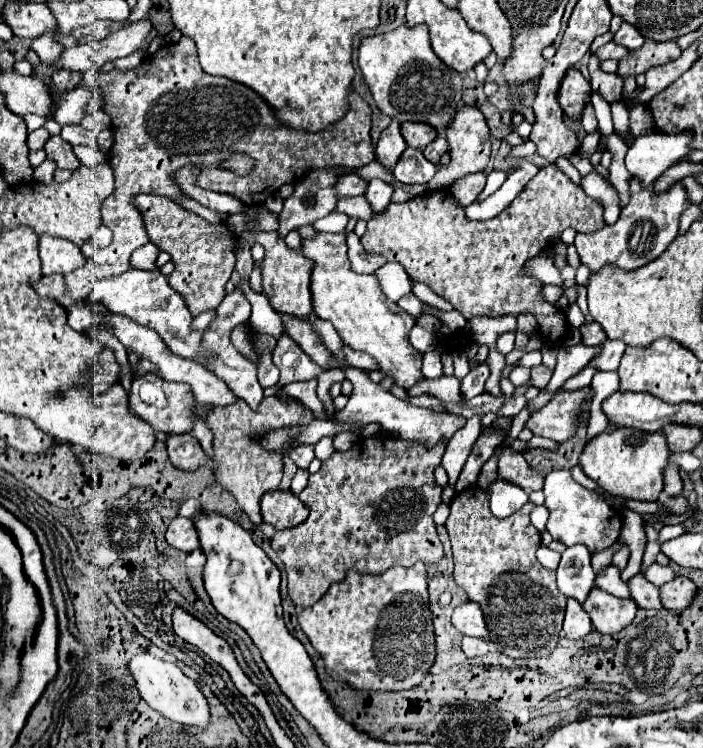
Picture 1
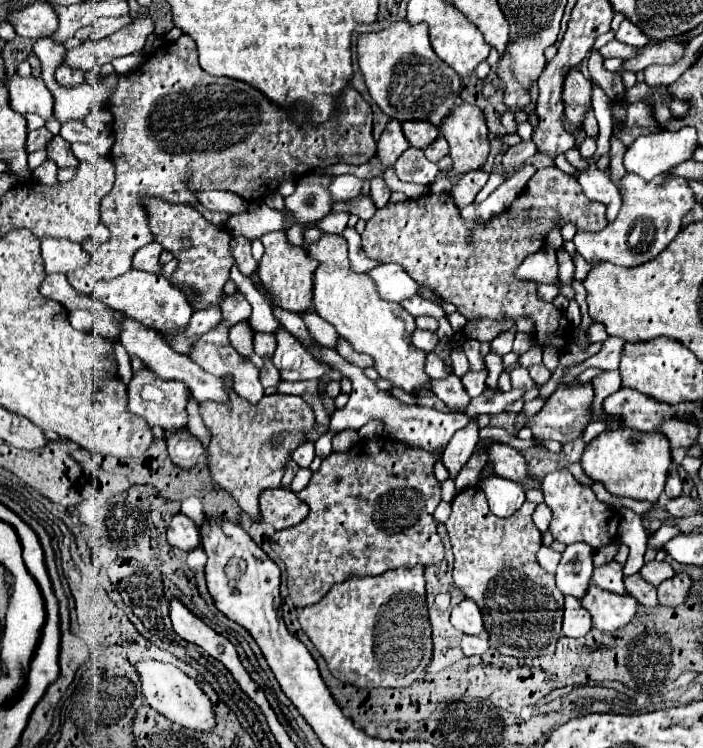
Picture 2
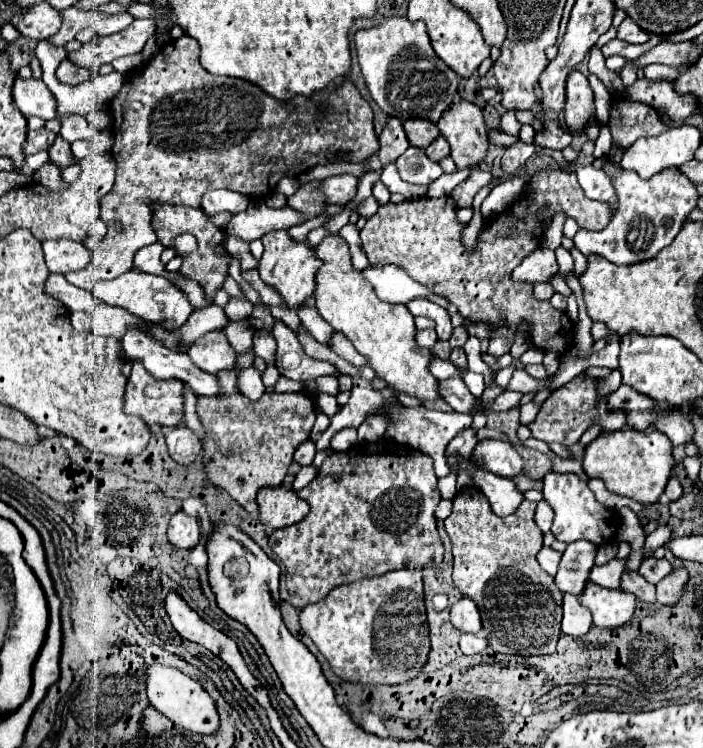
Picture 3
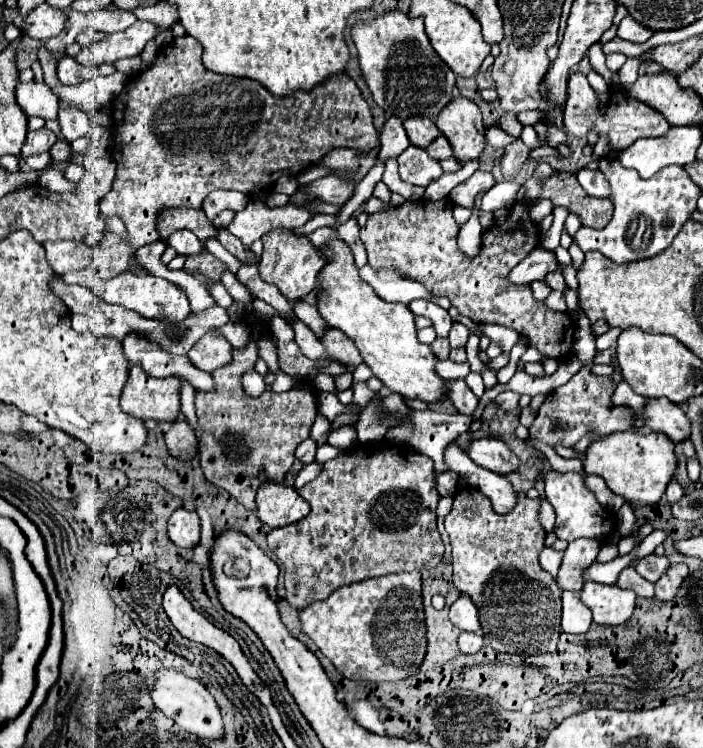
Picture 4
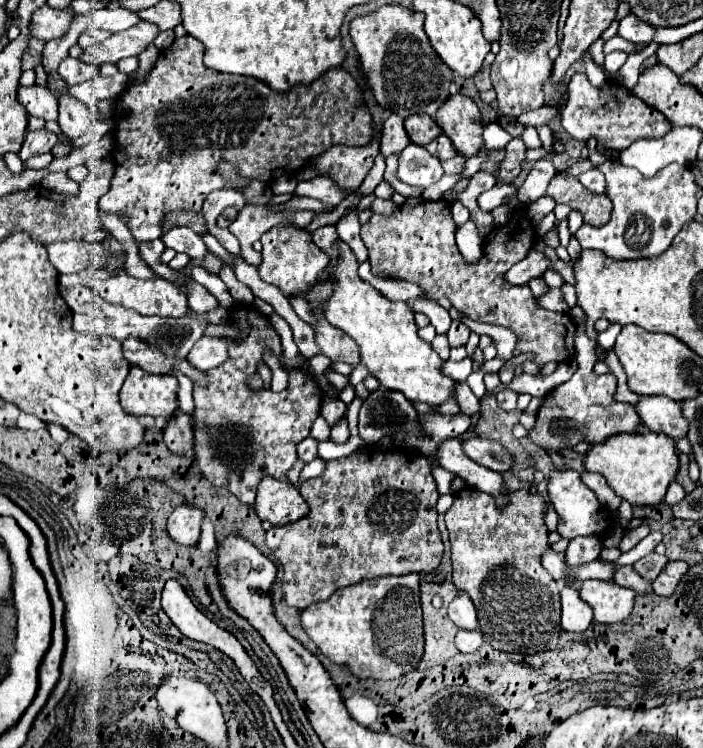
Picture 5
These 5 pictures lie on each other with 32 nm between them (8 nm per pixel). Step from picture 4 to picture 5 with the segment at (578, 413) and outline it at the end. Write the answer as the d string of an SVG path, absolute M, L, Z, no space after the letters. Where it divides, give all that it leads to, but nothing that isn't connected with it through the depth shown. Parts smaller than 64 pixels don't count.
M584 324L578 326L578 334L576 334L576 362L578 362L578 370L574 372L574 376L560 384L558 388L554 388L552 392L548 392L544 396L544 402L538 410L536 416L536 426L530 430L530 440L540 446L540 448L548 448L548 450L562 450L562 448L572 448L578 442L586 440L588 444L602 444L604 440L608 440L614 434L620 432L630 432L636 434L642 428L642 420L636 414L632 404L624 404L618 402L614 398L616 394L616 378L612 372L608 372L606 376L598 376L594 374L594 342L586 336L584 332Z

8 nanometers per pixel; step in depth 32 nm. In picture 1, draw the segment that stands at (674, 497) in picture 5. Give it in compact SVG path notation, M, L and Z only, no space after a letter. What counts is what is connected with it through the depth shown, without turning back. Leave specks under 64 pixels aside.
M670 464L666 470L664 470L664 492L668 496L678 496L682 494L682 478L678 474L678 466L676 464Z

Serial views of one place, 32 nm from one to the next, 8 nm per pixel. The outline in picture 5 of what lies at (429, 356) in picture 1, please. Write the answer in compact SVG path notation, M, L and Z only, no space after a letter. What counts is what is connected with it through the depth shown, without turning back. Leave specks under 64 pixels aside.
M464 358L460 362L452 362L452 360L446 360L444 366L442 366L442 372L458 382L464 382L468 378L468 374L472 372L472 360L470 358Z

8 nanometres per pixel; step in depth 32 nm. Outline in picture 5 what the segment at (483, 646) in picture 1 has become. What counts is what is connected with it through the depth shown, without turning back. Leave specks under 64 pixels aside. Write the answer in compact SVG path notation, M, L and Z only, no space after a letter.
M458 630L456 648L460 652L474 652L482 644L482 634L478 630Z

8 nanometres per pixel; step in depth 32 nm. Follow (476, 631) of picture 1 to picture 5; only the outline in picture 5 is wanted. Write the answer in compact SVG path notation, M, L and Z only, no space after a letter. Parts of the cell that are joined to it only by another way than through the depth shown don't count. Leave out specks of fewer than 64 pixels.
M458 592L458 596L448 604L448 618L464 630L476 630L478 628L478 618L476 618L476 608L466 592Z

